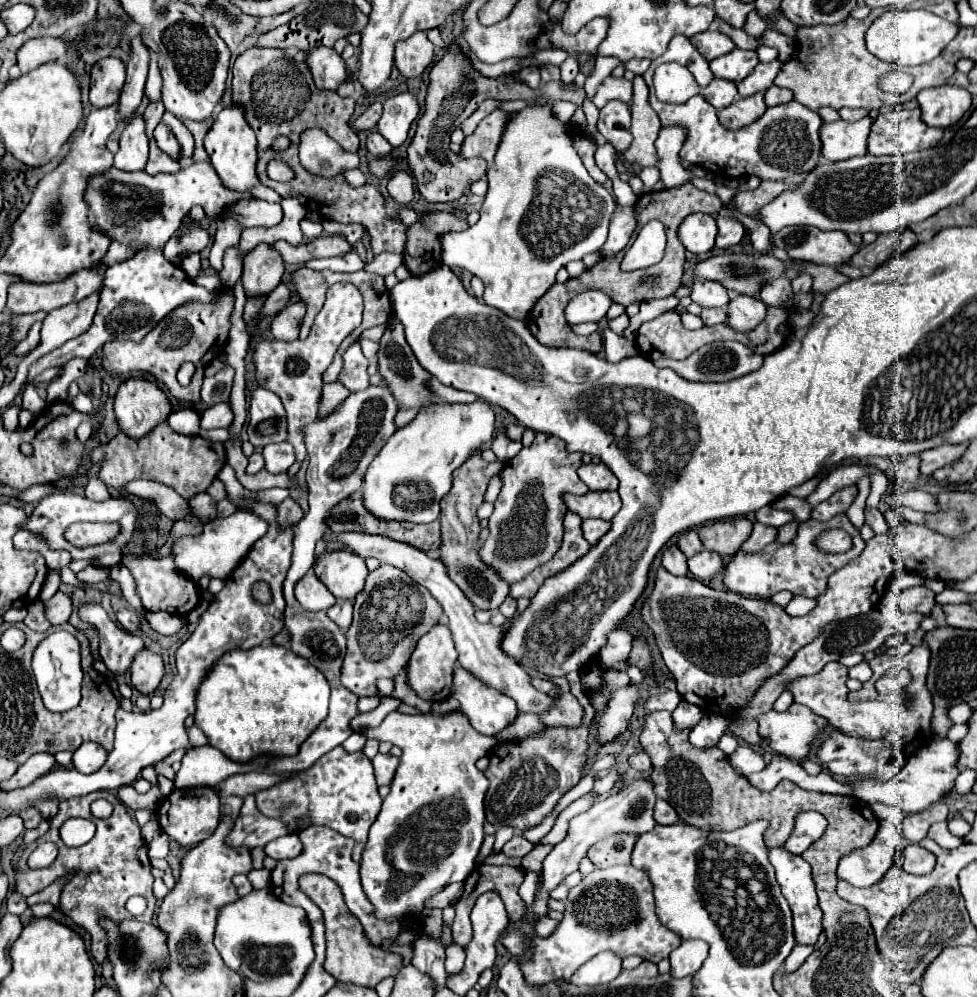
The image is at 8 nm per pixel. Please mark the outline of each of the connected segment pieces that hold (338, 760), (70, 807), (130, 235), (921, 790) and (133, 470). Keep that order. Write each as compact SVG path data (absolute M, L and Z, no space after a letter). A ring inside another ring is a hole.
M341 745L329 751L325 757L317 759L313 767L291 775L289 779L263 789L255 795L257 809L273 819L281 819L289 831L299 831L299 821L307 817L311 825L327 825L357 843L367 841L367 831L373 825L379 809L381 797L377 793L377 783L373 775L373 765L363 751L347 753Z
M95 791L89 793L85 797L77 797L77 799L67 799L59 803L59 813L49 819L49 831L37 841L37 843L45 843L45 841L53 841L59 847L59 855L55 859L53 865L45 867L45 869L29 869L27 865L23 865L23 871L17 875L17 891L21 895L33 895L41 889L45 889L49 883L53 883L57 877L61 877L67 871L77 871L77 875L65 885L63 893L61 893L61 909L67 917L71 917L77 925L81 925L91 937L90 951L98 963L103 963L107 959L107 935L99 923L97 917L99 913L107 915L115 923L121 923L124 919L132 919L134 916L125 909L125 903L131 895L143 895L149 901L149 907L139 917L141 921L151 921L153 913L155 913L155 905L157 899L153 895L153 875L151 875L151 863L147 857L147 843L143 843L141 837L141 827L137 825L137 821L127 813L125 805L109 791ZM95 799L107 799L113 803L113 815L107 819L97 819L91 815L89 805ZM69 817L85 817L91 819L97 825L97 833L95 837L79 847L79 849L63 849L63 841L59 837L59 827L63 825L63 821L67 821Z
M191 163L177 173L157 175L149 175L145 171L117 171L111 167L111 171L93 175L89 179L89 187L85 189L91 227L105 231L105 235L109 235L113 241L147 249L163 249L193 205L201 205L207 217L217 217L231 203L247 197L247 193L227 189L211 163Z
M933 739L931 743L921 747L921 751L917 751L907 761L907 765L899 771L899 775L893 781L879 783L875 779L867 779L867 781L851 783L851 787L855 789L855 797L863 799L865 803L877 803L879 801L885 805L895 805L903 813L917 813L917 811L927 809L939 797L947 795L953 789L957 775L959 775L957 743L953 743L949 739Z
M167 423L157 425L143 439L129 439L123 431L119 431L111 441L95 445L89 457L93 465L99 465L97 477L109 487L119 489L133 479L153 479L173 487L185 499L191 499L193 495L207 491L207 487L213 483L213 479L227 461L221 443L211 443L199 435L179 435L173 429L169 429Z

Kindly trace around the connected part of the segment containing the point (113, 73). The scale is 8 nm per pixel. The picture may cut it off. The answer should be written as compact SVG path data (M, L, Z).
M105 57L91 67L91 93L93 107L109 107L119 101L125 83L125 65L117 57Z

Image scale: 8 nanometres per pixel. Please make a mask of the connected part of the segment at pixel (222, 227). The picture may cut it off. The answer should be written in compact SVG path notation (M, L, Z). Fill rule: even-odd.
M219 217L217 219L217 233L215 233L211 255L209 255L209 263L217 273L221 273L221 269L223 269L225 249L239 245L241 231L243 231L243 225L237 223L235 219L231 219L231 217Z

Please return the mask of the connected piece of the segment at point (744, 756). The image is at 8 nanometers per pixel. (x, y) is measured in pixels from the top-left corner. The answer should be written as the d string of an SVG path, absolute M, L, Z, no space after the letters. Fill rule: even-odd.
M739 745L735 749L735 753L729 757L729 761L735 767L735 771L741 773L743 777L751 775L753 771L762 771L765 769L763 757L753 747L749 747L749 745Z

